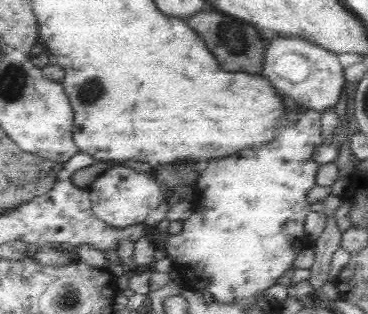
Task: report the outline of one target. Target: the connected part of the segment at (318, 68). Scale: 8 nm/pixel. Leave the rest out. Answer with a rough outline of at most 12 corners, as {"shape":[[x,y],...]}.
{"shape":[[275,36],[261,75],[318,114],[335,110],[347,82],[336,54]]}

